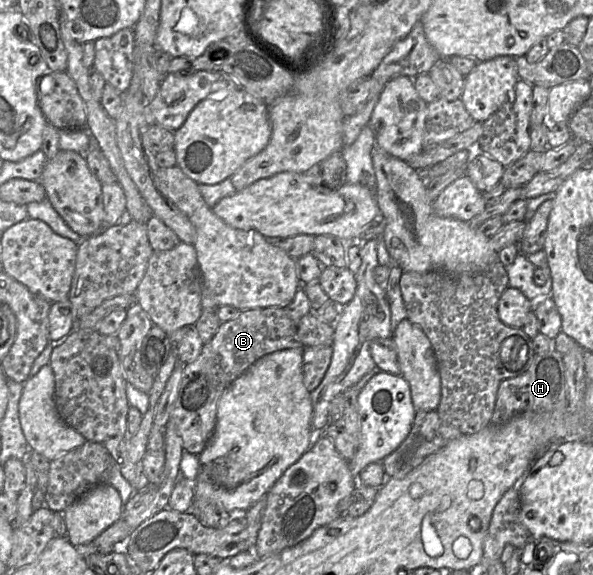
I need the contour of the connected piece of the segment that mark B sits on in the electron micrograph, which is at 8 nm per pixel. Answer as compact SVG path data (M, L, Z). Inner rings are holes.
M268 307L241 311L233 320L220 324L217 333L209 343L203 345L201 354L192 363L183 367L182 378L177 398L169 416L182 438L183 450L187 453L199 455L212 436L216 425L217 405L223 391L239 376L241 376L253 363L261 357L284 349L302 349L297 333L297 326L288 317L284 308Z

